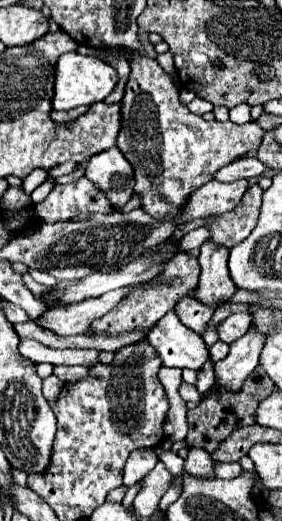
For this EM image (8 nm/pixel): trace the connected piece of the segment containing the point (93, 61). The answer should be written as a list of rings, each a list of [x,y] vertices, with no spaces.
[[[66,52],[56,62],[56,86],[52,96],[54,110],[70,110],[76,106],[90,106],[104,100],[118,82],[116,70],[96,56],[82,56],[78,52]]]

